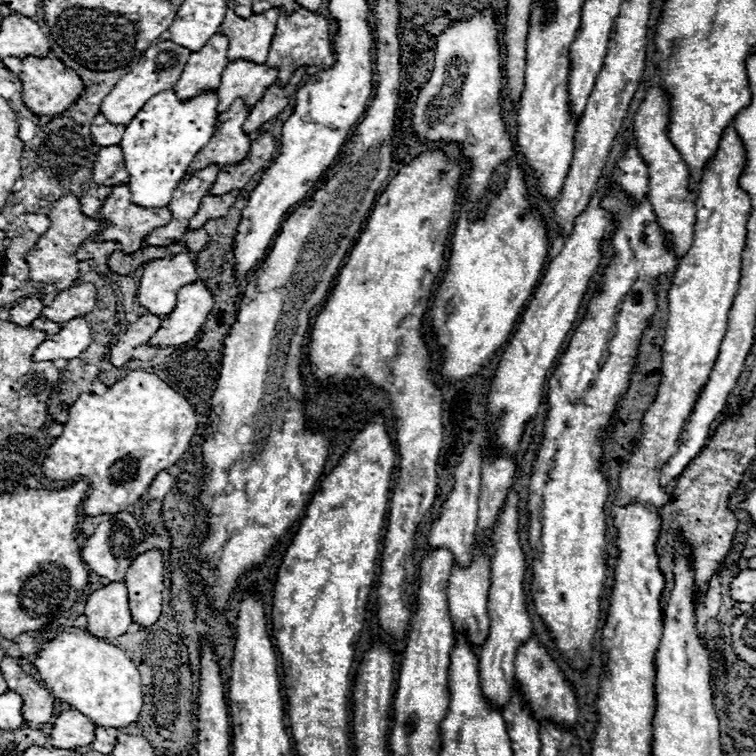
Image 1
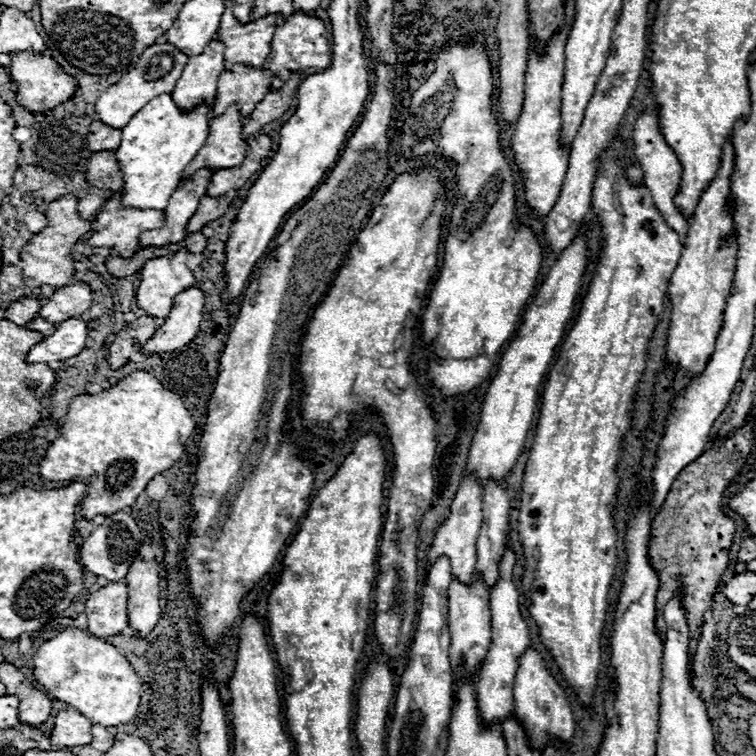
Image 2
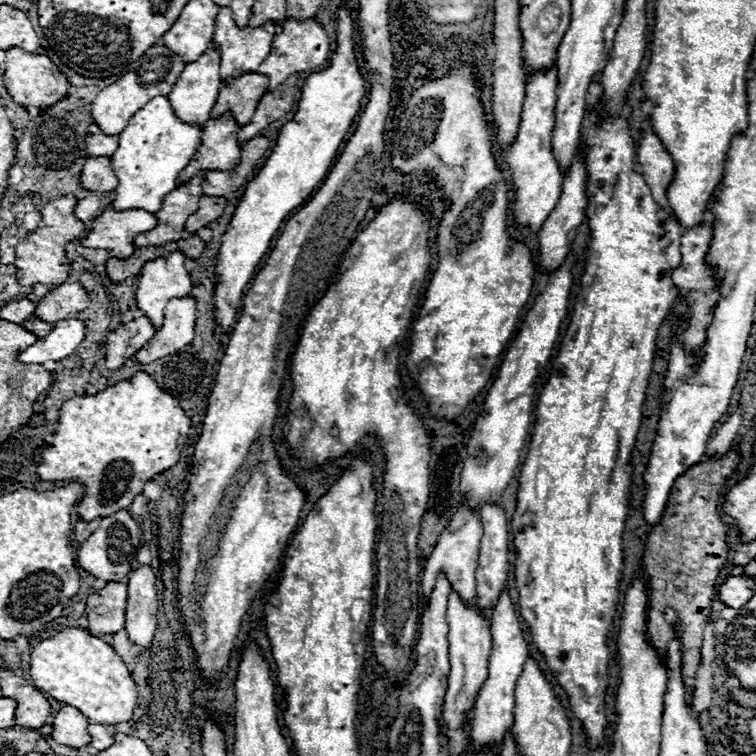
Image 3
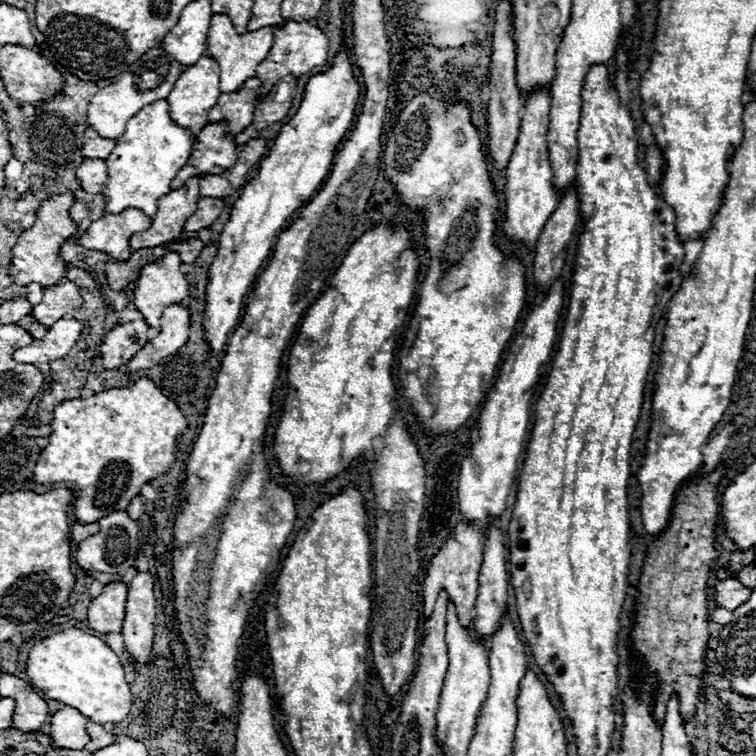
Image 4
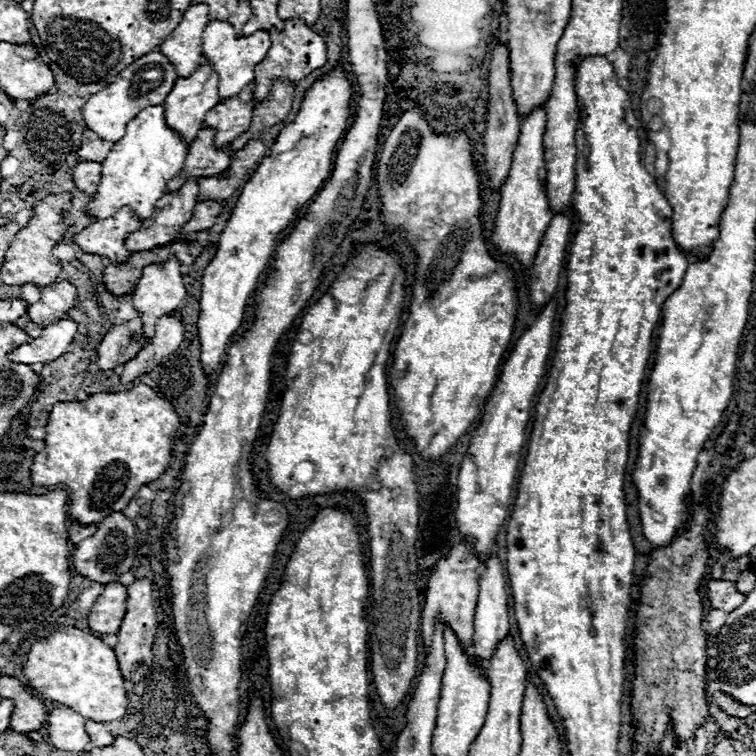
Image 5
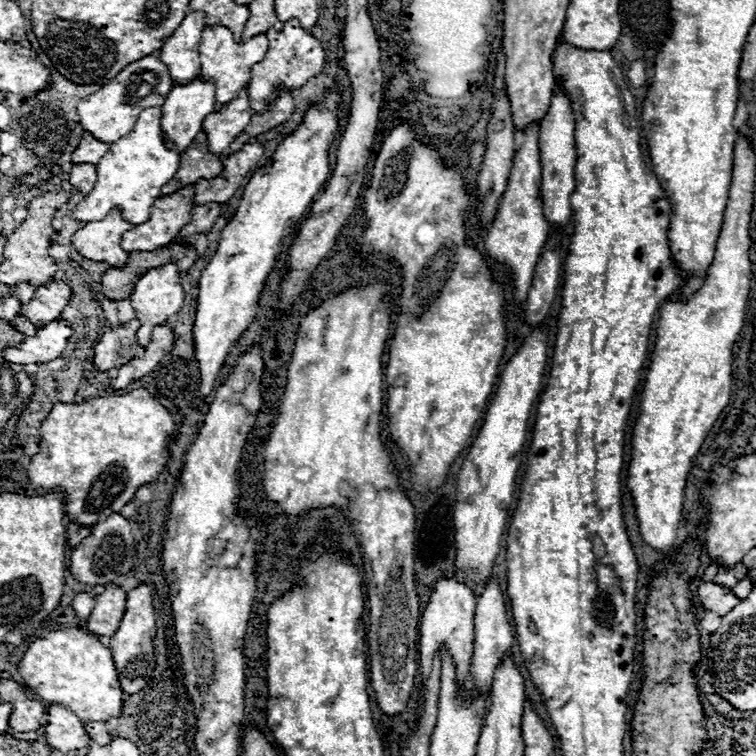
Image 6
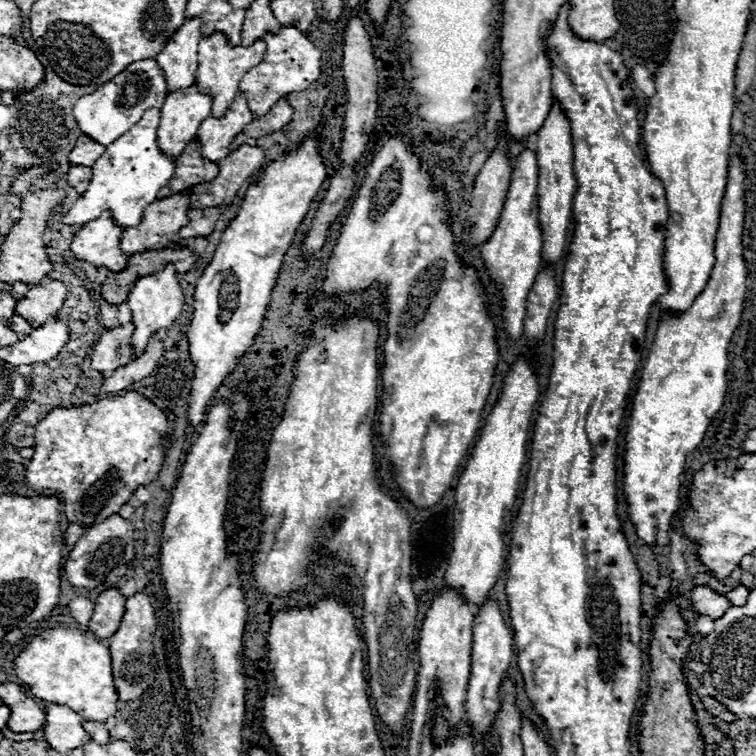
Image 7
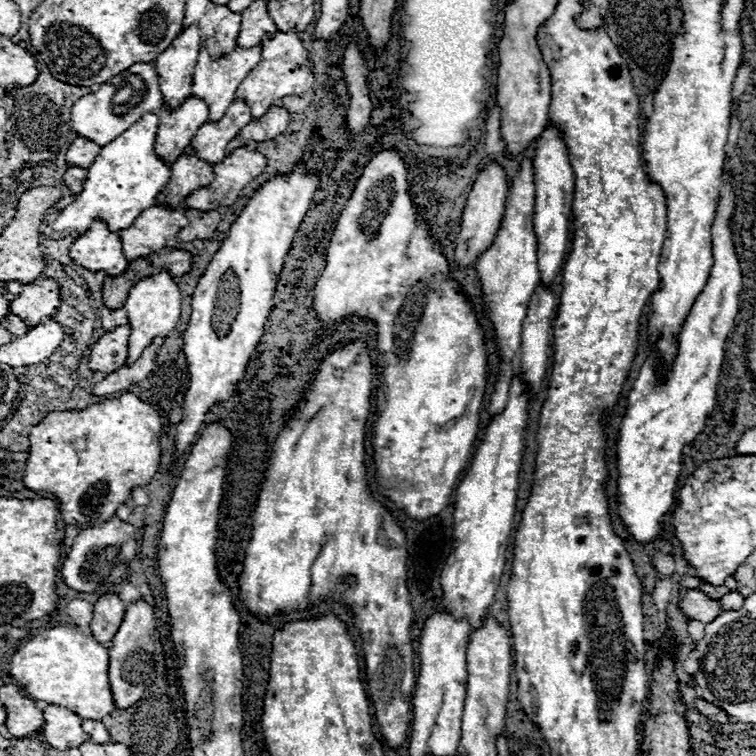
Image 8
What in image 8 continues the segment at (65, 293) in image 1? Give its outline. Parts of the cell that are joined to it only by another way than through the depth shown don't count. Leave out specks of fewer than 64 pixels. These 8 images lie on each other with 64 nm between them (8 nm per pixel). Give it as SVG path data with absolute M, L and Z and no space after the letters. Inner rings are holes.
M40 278L24 284L22 292L12 300L10 312L20 316L28 326L36 326L60 308L60 284L52 278Z

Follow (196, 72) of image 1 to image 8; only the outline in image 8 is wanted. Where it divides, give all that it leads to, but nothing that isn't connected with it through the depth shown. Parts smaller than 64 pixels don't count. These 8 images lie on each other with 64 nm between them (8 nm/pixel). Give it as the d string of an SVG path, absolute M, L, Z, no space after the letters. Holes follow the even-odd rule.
M190 96L184 100L184 104L180 104L180 108L170 110L168 106L162 106L158 118L160 126L154 150L162 160L172 164L184 152L184 148L190 146L196 130L208 120L208 104Z

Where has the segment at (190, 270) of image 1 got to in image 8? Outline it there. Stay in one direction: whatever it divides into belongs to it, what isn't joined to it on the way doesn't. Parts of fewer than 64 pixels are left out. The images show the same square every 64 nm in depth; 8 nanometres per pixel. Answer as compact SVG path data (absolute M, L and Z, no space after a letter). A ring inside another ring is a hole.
M160 272L154 276L142 278L138 284L134 284L132 290L128 292L124 308L128 312L128 320L132 326L130 340L128 340L128 362L126 364L132 364L142 354L142 350L150 346L150 342L154 338L158 338L158 336L166 338L174 330L174 326L180 318L180 310L182 310L182 292L168 272Z

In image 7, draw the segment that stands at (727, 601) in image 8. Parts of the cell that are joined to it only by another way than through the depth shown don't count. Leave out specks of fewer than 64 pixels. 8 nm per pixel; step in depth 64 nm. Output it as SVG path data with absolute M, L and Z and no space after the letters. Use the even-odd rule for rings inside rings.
M740 584L738 588L734 588L734 590L730 590L726 596L736 604L736 606L742 606L744 602L746 602L746 598L748 598L748 588L744 588L744 584Z

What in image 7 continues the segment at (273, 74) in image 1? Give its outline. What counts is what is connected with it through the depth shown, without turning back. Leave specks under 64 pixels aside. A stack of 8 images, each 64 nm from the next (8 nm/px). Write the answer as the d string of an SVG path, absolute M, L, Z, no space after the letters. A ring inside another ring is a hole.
M240 92L240 96L236 96L236 100L228 106L228 112L224 116L220 116L220 118L208 116L208 120L204 120L204 124L200 124L198 140L202 144L202 154L214 162L226 158L230 154L228 146L230 146L232 138L236 134L240 134L242 128L252 122L252 118L254 116L248 108L248 100Z

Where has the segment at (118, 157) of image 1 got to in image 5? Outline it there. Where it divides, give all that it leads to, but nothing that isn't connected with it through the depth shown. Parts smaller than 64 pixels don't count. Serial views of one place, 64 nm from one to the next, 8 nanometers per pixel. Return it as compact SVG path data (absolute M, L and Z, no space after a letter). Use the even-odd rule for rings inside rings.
M80 162L76 168L74 168L74 174L72 174L76 186L86 192L86 194L94 194L98 184L100 184L100 178L102 178L102 164L100 162Z

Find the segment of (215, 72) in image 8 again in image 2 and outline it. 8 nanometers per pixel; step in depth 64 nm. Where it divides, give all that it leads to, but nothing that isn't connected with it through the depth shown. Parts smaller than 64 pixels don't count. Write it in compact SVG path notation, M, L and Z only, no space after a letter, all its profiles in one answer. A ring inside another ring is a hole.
M228 4L228 8L224 10L224 18L220 20L220 32L216 34L218 40L226 44L226 68L230 68L232 64L262 66L270 54L276 18L276 14L268 14L260 20L240 24L232 14L232 4Z

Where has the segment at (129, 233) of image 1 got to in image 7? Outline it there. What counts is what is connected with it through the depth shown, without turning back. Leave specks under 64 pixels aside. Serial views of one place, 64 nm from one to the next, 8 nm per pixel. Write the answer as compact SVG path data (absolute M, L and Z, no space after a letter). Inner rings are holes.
M104 212L98 220L84 224L72 238L70 250L78 260L86 260L94 266L106 266L112 272L126 268L128 256L120 250L120 234L124 226L116 226L110 212Z

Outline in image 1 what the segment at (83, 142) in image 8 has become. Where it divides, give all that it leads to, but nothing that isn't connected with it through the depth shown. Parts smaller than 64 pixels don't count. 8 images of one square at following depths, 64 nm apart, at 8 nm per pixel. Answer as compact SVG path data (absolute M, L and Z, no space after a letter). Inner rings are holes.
M96 114L92 120L92 140L96 146L112 146L120 144L124 134L122 124L110 124L102 114Z

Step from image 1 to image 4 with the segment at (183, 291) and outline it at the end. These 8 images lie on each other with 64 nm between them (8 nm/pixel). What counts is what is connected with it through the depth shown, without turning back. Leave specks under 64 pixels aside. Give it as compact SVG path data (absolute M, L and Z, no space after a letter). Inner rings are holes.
M170 304L162 314L162 330L156 338L152 338L146 348L142 348L126 366L128 372L138 372L144 368L152 368L164 356L170 356L178 348L182 348L190 338L190 310L184 304Z

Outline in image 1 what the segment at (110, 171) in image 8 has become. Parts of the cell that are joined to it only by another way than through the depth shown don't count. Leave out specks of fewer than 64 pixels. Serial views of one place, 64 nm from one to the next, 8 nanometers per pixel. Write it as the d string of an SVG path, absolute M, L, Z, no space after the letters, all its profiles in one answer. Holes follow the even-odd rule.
M164 90L144 104L136 118L126 126L120 142L130 174L128 186L134 204L144 208L162 208L172 200L172 194L186 176L190 162L214 136L218 118L216 106L216 90L204 90L190 100L178 100L174 90Z

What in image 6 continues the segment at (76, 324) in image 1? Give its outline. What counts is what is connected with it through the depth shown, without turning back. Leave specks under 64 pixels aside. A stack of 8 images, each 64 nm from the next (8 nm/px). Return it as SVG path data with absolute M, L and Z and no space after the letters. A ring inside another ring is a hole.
M54 320L42 326L36 336L26 338L24 344L4 350L4 358L14 364L38 364L58 358L72 336L72 326L66 320Z

